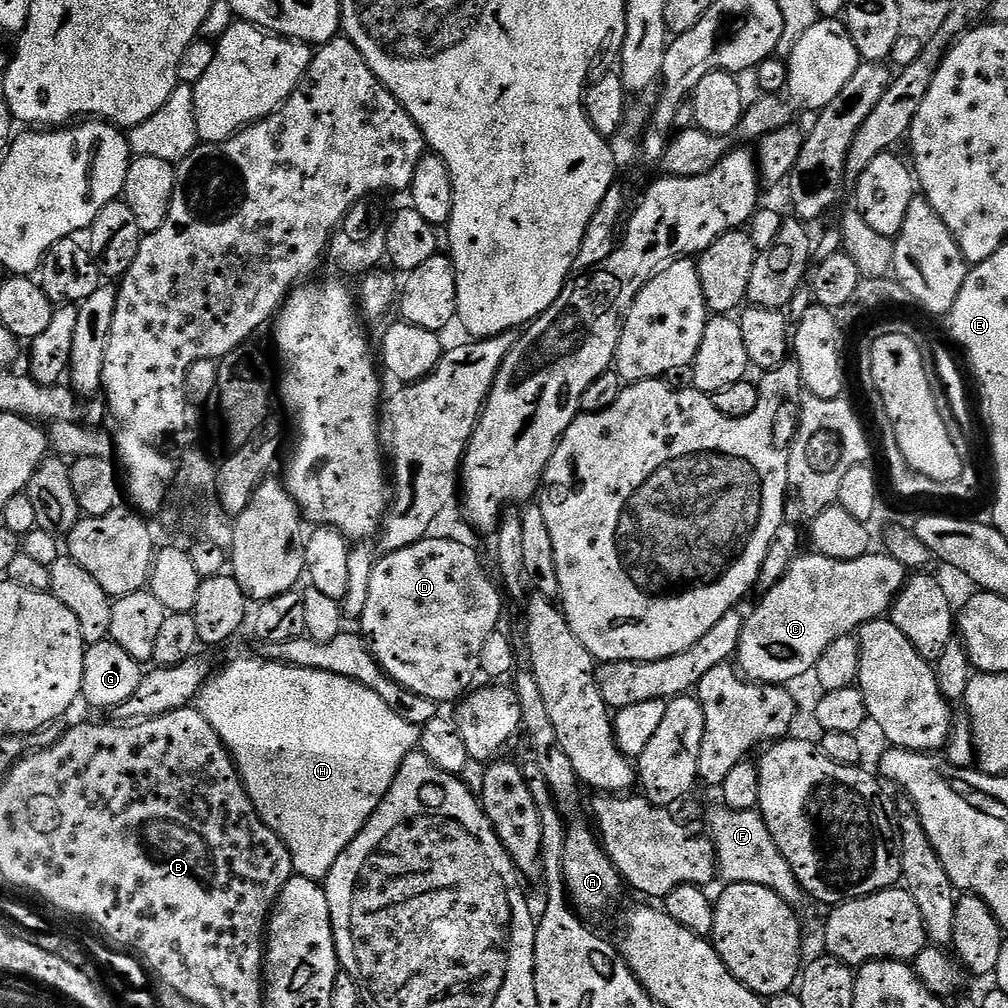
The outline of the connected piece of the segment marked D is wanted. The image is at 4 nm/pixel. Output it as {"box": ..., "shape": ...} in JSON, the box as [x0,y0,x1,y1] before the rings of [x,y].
{"box":[360,538,504,702],"shape":[[[425,538],[419,540],[414,546],[383,555],[380,558],[382,560],[372,570],[372,578],[368,582],[368,597],[364,600],[364,617],[360,620],[361,626],[364,627],[365,633],[363,632],[363,635],[366,637],[377,663],[384,668],[385,674],[394,682],[401,684],[409,692],[420,695],[428,702],[434,702],[434,700],[459,701],[476,684],[474,683],[476,676],[479,677],[481,675],[480,659],[482,658],[482,648],[486,645],[486,640],[501,627],[500,611],[504,608],[503,602],[500,601],[502,592],[498,584],[498,589],[496,589],[495,582],[488,577],[488,572],[484,569],[484,564],[480,561],[479,554],[480,552],[477,549],[470,546],[462,546],[459,542]]]}

